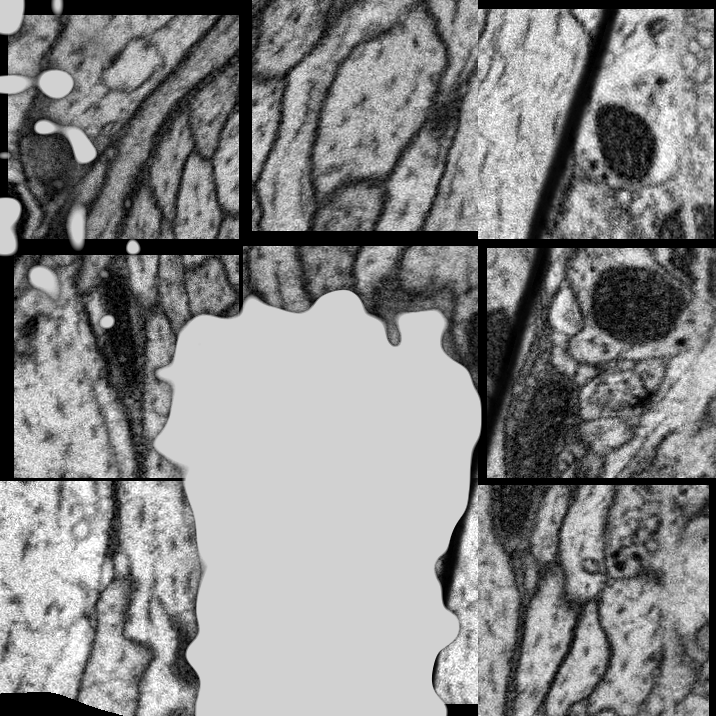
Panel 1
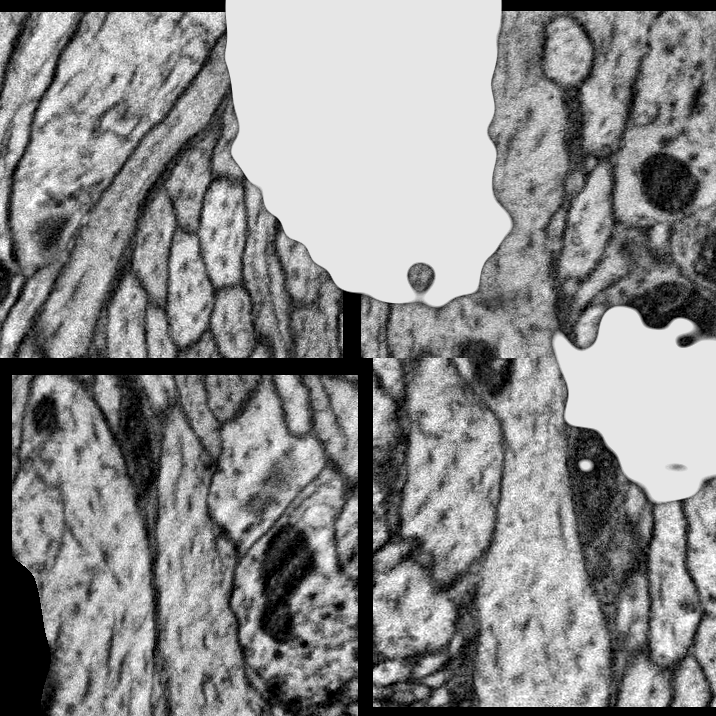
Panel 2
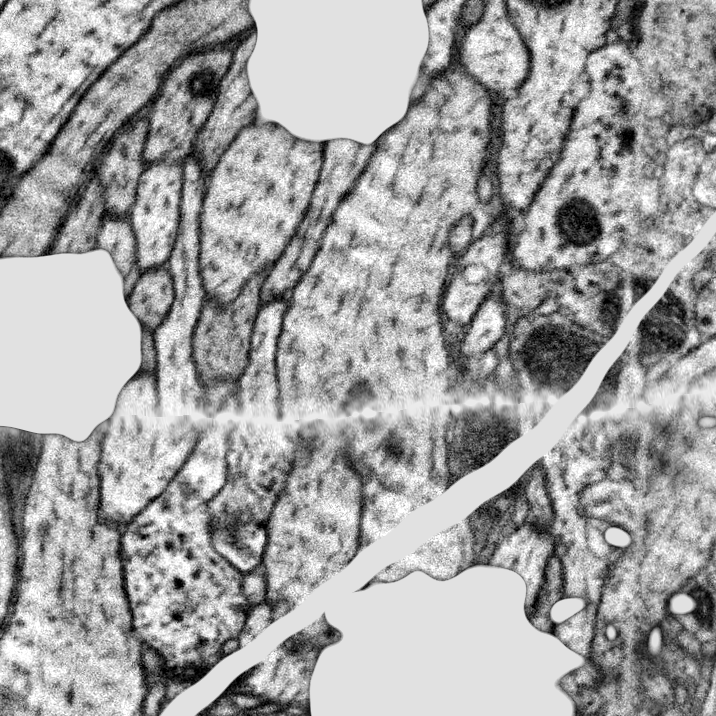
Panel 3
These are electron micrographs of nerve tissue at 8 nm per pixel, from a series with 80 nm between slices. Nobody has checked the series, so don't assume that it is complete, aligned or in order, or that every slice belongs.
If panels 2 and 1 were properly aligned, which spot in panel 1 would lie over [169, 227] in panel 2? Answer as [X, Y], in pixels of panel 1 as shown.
[182, 167]

